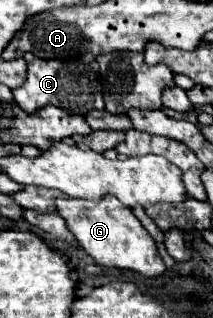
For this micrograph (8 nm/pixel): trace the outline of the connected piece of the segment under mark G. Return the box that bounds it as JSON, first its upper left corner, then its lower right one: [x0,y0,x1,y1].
[56,195,166,277]

